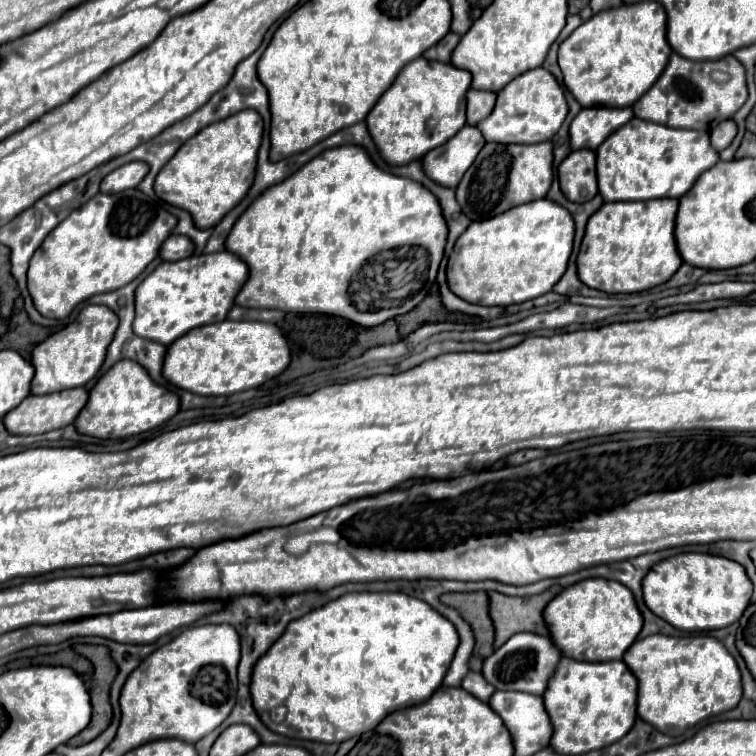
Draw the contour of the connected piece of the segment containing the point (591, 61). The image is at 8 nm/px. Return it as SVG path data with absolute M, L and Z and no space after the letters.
M636 2L612 8L580 24L558 50L566 88L584 106L632 106L664 72L672 54L666 42L666 12L658 2Z

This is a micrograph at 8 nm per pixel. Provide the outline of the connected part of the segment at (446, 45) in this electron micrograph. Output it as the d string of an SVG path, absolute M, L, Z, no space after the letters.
M448 32L438 44L434 44L432 48L428 48L428 52L424 52L422 56L428 58L428 60L438 60L438 62L448 62L450 60L450 54L452 50L456 48L460 36L454 34L454 32Z

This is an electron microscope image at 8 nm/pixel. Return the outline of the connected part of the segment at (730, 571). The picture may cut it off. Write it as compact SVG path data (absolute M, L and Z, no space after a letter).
M684 552L654 564L642 580L642 594L644 604L658 618L684 632L702 632L718 630L736 622L750 604L752 582L744 568L734 560L714 554Z

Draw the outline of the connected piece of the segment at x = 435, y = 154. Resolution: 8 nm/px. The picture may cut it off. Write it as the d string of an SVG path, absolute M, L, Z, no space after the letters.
M464 126L456 136L452 136L452 140L440 148L434 148L428 152L428 156L422 158L424 172L428 172L428 178L432 178L436 184L456 188L482 146L484 138L480 130L474 126Z

